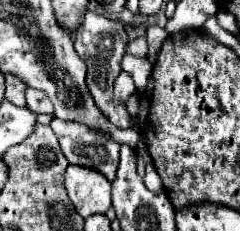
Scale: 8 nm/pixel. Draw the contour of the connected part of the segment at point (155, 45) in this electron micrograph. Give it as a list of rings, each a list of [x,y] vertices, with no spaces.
[[[151,24],[151,26],[147,28],[147,40],[149,40],[149,54],[147,54],[147,60],[149,60],[151,64],[155,64],[155,58],[157,58],[159,48],[161,48],[161,44],[163,44],[165,38],[167,38],[167,30],[161,28],[159,24]]]

